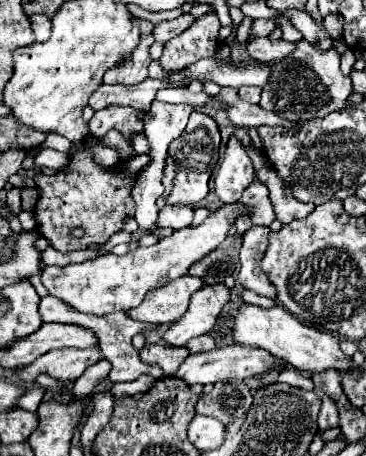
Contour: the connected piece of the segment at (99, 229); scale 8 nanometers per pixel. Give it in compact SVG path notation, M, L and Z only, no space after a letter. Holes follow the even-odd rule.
M87 146L69 162L65 172L57 172L53 176L45 176L45 174L37 174L35 176L35 186L41 192L39 204L35 208L35 220L39 226L39 232L51 240L51 244L59 250L59 252L69 252L69 250L83 250L89 244L103 244L109 240L109 236L113 236L115 232L121 230L121 220L127 214L135 212L135 202L131 202L131 178L133 176L123 176L119 170L119 164L113 168L101 168L93 162L91 152L87 150ZM81 228L83 236L77 238L73 236L73 230Z

